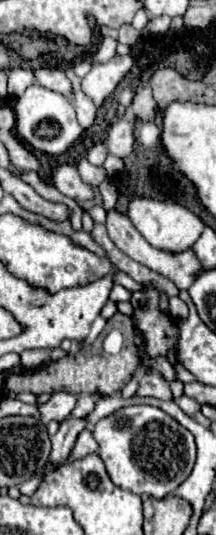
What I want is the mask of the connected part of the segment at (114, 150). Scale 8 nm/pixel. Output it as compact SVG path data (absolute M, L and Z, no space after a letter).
M127 118L117 120L117 122L111 126L109 134L107 134L107 148L109 148L109 154L119 156L119 158L125 158L127 154L131 154L133 144L135 144L133 124L131 124Z

